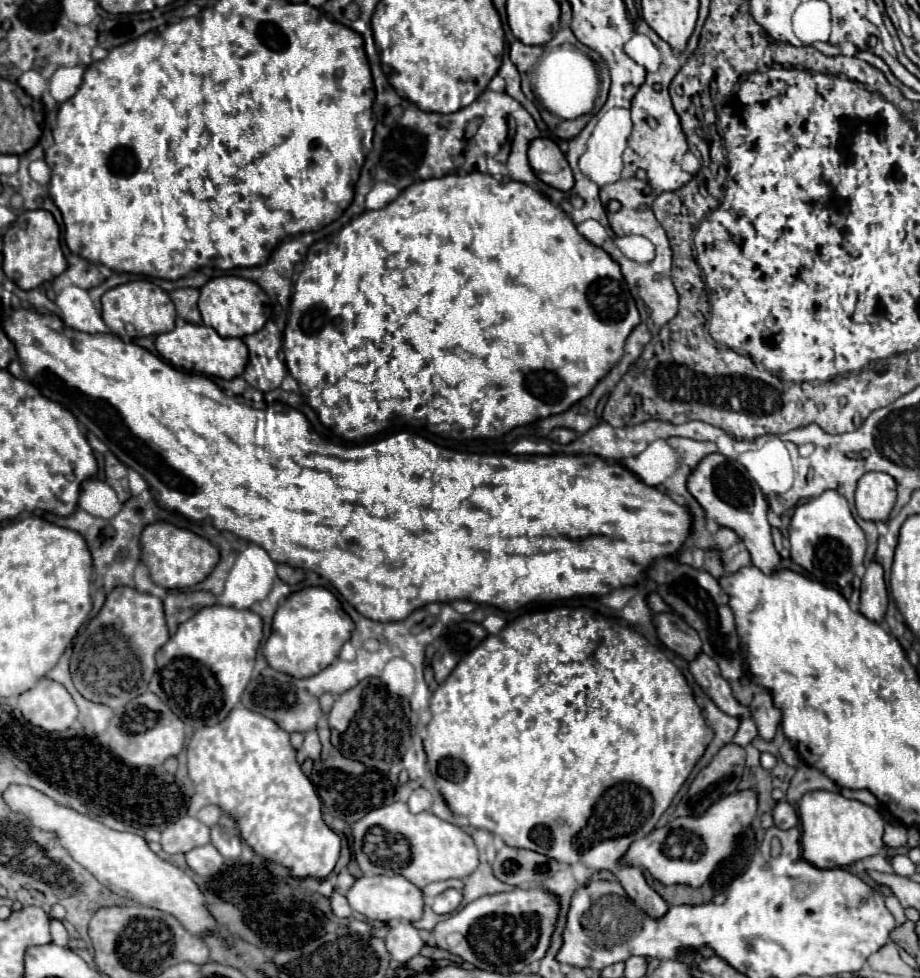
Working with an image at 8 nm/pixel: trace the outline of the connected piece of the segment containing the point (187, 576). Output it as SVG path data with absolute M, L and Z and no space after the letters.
M162 521L152 523L142 531L140 545L142 545L142 563L148 567L152 581L164 589L188 589L204 581L220 559L218 549L208 539L198 537L188 529Z

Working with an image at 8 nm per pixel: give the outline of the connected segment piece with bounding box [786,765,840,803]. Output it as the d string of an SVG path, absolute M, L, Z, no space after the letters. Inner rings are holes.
M802 765L796 769L796 775L792 777L790 781L790 789L786 793L788 801L790 803L796 803L800 801L800 797L808 791L816 791L816 789L824 789L824 791L840 791L840 787L828 779L824 773L820 773L818 769L814 767L808 767L808 765Z

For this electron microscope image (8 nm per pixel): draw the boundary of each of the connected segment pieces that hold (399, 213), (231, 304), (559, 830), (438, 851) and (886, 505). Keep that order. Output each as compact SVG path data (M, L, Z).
M474 171L464 177L446 175L440 179L412 183L382 211L364 211L334 239L314 243L294 283L290 317L284 329L284 361L320 421L346 441L362 443L382 431L430 431L452 439L494 439L514 427L564 413L576 401L584 399L620 361L624 341L638 321L640 315L636 303L618 263L612 261L604 249L586 241L560 207L552 205L550 199L526 183L512 179L498 181L488 173Z
M224 275L224 277L210 279L200 289L198 309L202 313L204 325L216 329L222 337L246 337L246 335L252 335L252 333L256 333L258 329L264 327L264 323L268 321L268 317L272 313L268 295L254 281L234 277L234 275Z
M552 607L528 611L520 615L514 623L506 625L498 635L488 635L482 645L478 645L456 665L450 677L440 683L438 689L432 693L430 711L432 719L428 723L428 737L424 739L424 749L428 761L432 761L432 777L456 815L464 815L472 827L486 829L498 835L510 847L530 849L568 865L582 863L594 871L608 869L618 877L628 897L646 915L658 919L668 913L670 905L646 883L642 871L622 865L620 857L626 853L630 843L646 837L654 829L660 815L672 805L672 799L692 773L696 761L706 751L706 745L712 741L714 731L706 725L702 709L694 701L692 689L688 687L684 675L666 655L658 651L658 647L650 645L646 637L622 623L616 623L614 631L612 621L590 607Z
M402 801L370 811L354 823L352 835L352 851L364 875L402 875L424 889L434 881L464 879L478 867L478 849L468 833L430 811L414 815Z
M864 473L856 489L856 511L866 521L886 521L896 503L896 481L888 473Z

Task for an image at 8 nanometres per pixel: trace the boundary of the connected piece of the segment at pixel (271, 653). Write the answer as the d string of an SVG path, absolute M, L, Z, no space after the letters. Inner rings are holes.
M306 587L296 591L286 599L286 603L278 607L272 623L272 633L262 646L262 655L272 669L296 679L306 679L314 673L320 673L336 659L342 645L350 639L352 629L354 623L350 615L342 609L332 591L324 587Z

